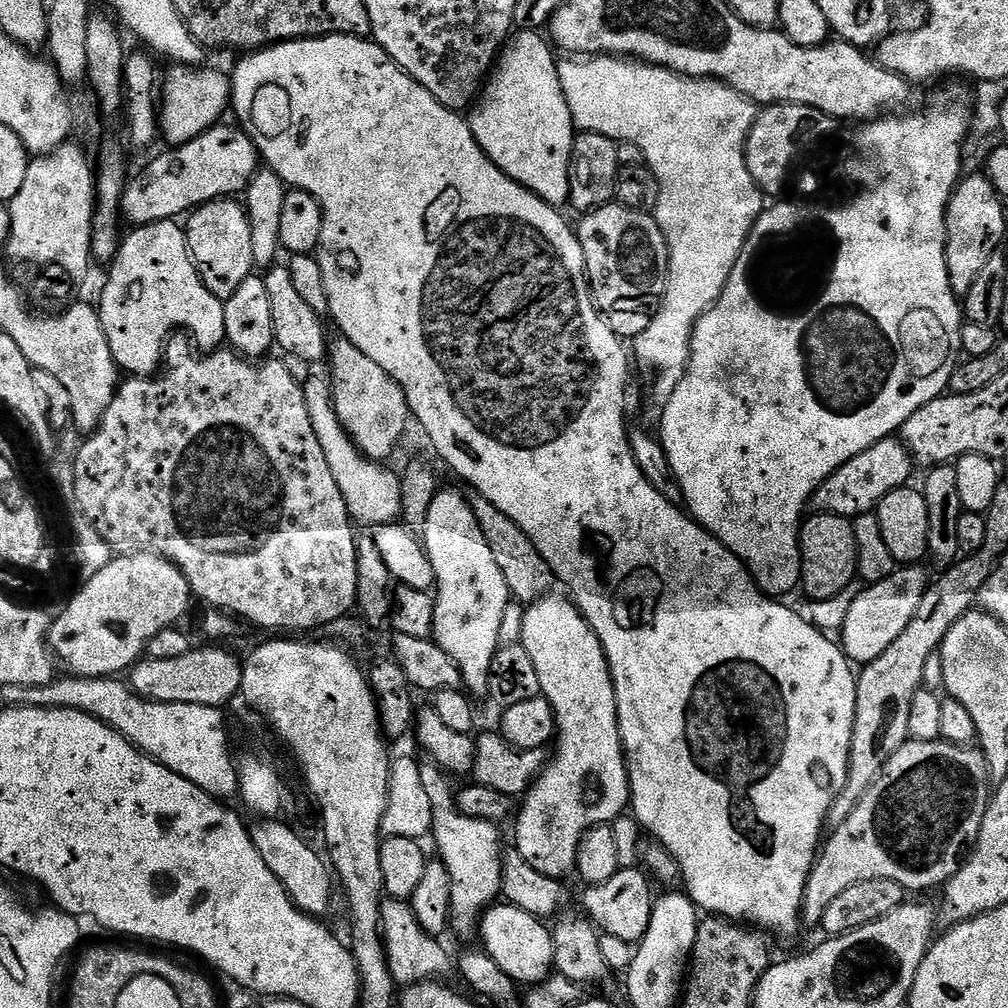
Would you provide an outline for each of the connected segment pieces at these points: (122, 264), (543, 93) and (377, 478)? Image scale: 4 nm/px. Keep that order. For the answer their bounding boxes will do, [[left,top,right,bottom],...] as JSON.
[[98,220,226,376],[467,30,574,206],[303,375,402,525]]

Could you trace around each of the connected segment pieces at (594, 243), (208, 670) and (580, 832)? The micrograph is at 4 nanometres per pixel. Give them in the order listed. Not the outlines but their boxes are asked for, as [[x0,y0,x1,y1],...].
[[576,203,668,338],[130,646,244,709],[515,594,630,878]]

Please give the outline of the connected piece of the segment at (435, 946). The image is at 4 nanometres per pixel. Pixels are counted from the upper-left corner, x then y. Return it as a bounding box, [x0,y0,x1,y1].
[380,899,454,986]

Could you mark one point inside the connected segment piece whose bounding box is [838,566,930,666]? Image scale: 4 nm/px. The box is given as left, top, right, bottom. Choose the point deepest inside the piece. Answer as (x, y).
(883, 610)

